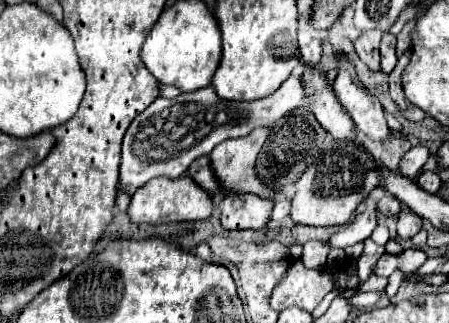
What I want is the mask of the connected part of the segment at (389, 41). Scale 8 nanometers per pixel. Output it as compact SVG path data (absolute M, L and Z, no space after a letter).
M383 34L381 40L381 70L385 74L389 74L397 64L397 56L395 56L395 36L393 34Z

